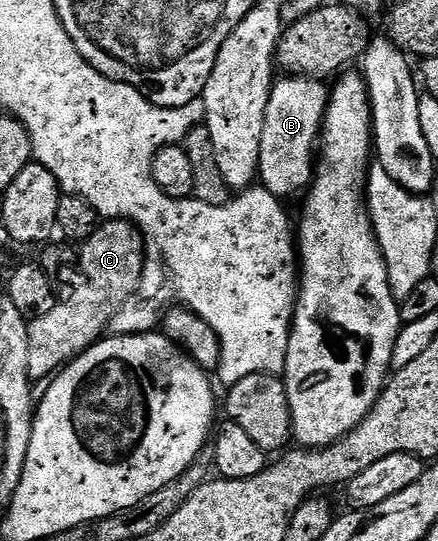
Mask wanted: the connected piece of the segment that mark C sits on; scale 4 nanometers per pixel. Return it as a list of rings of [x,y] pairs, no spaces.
[[[103,220],[97,231],[81,242],[80,249],[82,258],[78,265],[86,282],[76,286],[67,301],[59,300],[52,311],[29,322],[31,382],[45,382],[99,340],[142,278],[144,246],[131,221]]]

